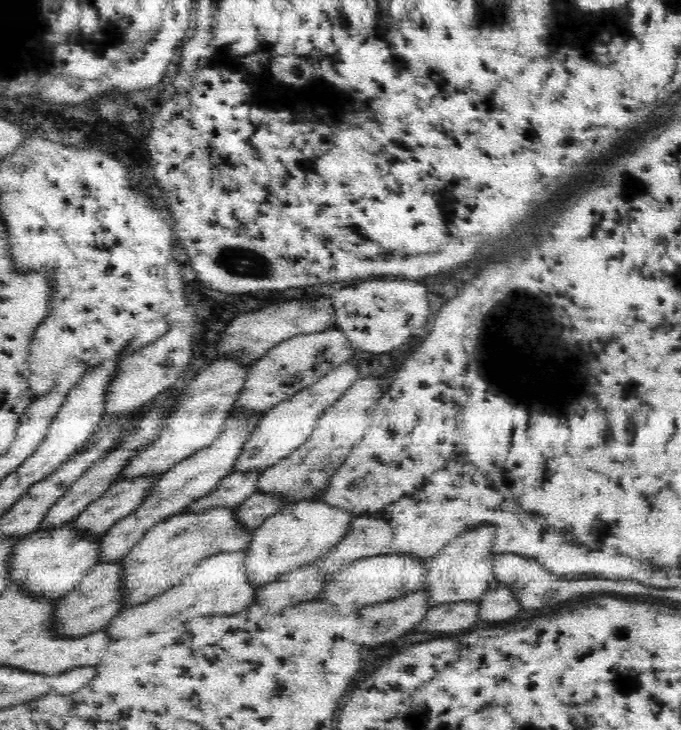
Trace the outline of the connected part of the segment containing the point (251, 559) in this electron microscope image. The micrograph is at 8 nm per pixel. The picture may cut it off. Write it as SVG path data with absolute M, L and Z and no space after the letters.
M318 499L296 501L282 507L280 512L265 519L264 524L254 530L250 544L244 550L244 567L250 583L260 588L328 554L346 536L350 522L352 515L348 511Z

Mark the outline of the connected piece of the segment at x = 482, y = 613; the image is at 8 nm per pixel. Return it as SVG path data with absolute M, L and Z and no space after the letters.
M494 583L479 600L478 618L488 622L508 620L520 612L520 603L504 583Z

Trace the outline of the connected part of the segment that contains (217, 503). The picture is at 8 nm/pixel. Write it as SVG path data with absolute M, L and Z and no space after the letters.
M263 470L231 472L222 479L220 486L188 504L184 511L203 511L212 507L237 507L258 491L258 478Z

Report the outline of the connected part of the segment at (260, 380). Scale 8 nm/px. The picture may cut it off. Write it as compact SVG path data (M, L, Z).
M338 328L296 335L282 341L268 350L260 360L253 362L239 397L234 402L233 410L242 409L246 413L252 413L252 419L260 420L264 412L304 390L346 360L350 360L354 352L358 352L358 349L349 342L346 333Z

